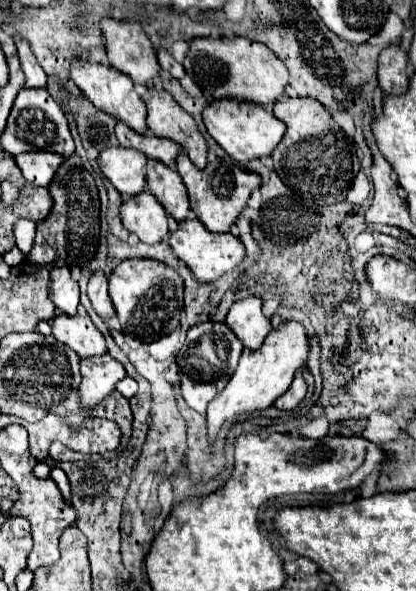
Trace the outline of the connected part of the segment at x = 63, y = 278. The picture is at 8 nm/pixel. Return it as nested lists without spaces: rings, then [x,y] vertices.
[[[67,266],[51,270],[49,296],[51,296],[53,304],[59,308],[59,312],[75,314],[75,310],[79,306],[79,286],[71,278],[71,272]]]

